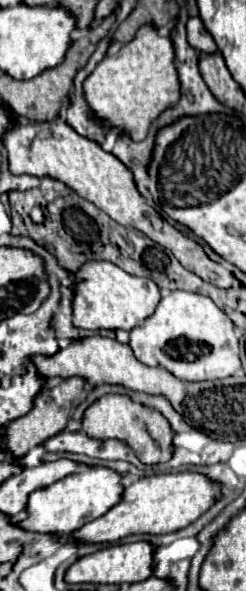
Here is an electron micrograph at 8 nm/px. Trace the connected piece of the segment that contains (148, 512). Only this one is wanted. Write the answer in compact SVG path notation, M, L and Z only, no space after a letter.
M177 472L145 476L127 486L121 494L121 502L115 504L101 518L91 520L69 534L63 534L61 538L75 538L79 544L113 544L129 534L169 534L197 520L207 508L211 508L217 498L219 492L215 484L211 484L211 480L207 480L203 474Z

